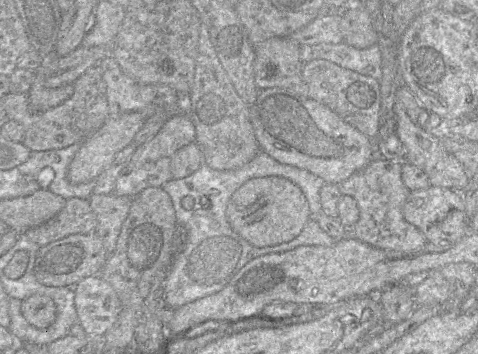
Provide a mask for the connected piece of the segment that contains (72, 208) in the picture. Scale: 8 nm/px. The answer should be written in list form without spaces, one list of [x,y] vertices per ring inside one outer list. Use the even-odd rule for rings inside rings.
[[[73,197],[66,200],[65,206],[56,216],[23,233],[42,247],[72,234],[93,233],[96,226],[97,219],[88,199]]]

